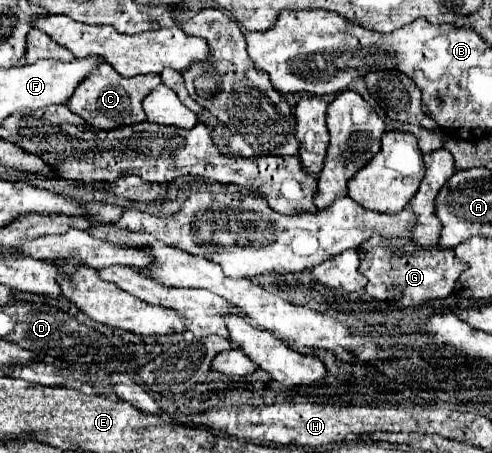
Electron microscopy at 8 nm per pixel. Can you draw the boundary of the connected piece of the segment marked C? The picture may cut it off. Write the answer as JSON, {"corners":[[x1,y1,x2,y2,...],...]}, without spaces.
{"corners":[[100,63,74,91,72,99,66,103,68,109,76,115,80,115,90,127,98,127,102,131,110,131,116,127,124,125,134,125,146,121,144,109,142,109,142,99,160,85,160,75,136,75,136,77,122,77,118,75,112,65]]}

